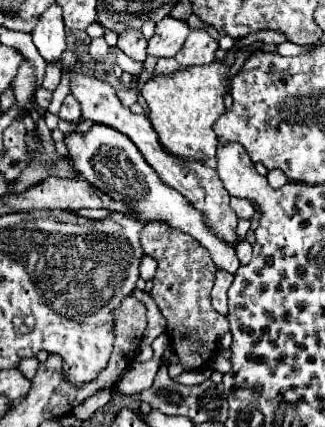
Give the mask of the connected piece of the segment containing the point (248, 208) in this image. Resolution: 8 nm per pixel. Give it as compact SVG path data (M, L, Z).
M231 197L231 209L237 213L239 219L251 219L255 213L255 207L249 199L239 199L239 197Z

